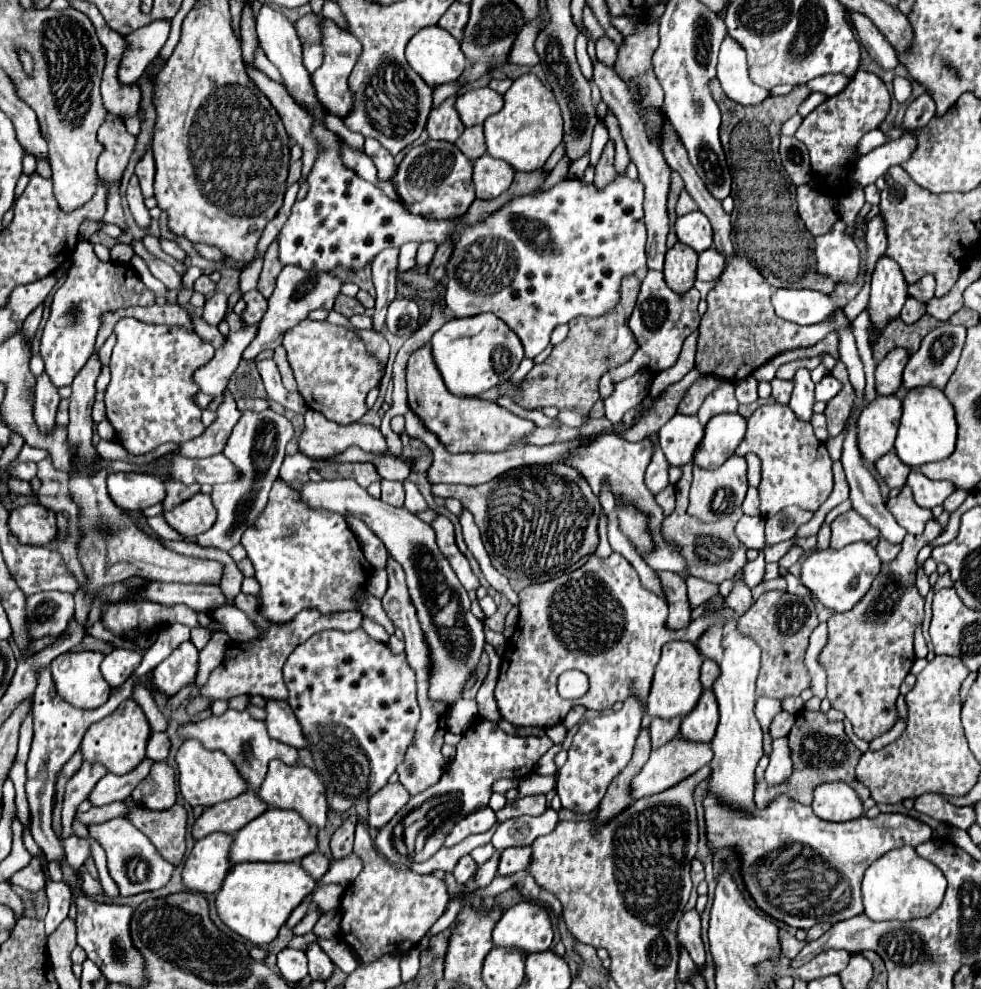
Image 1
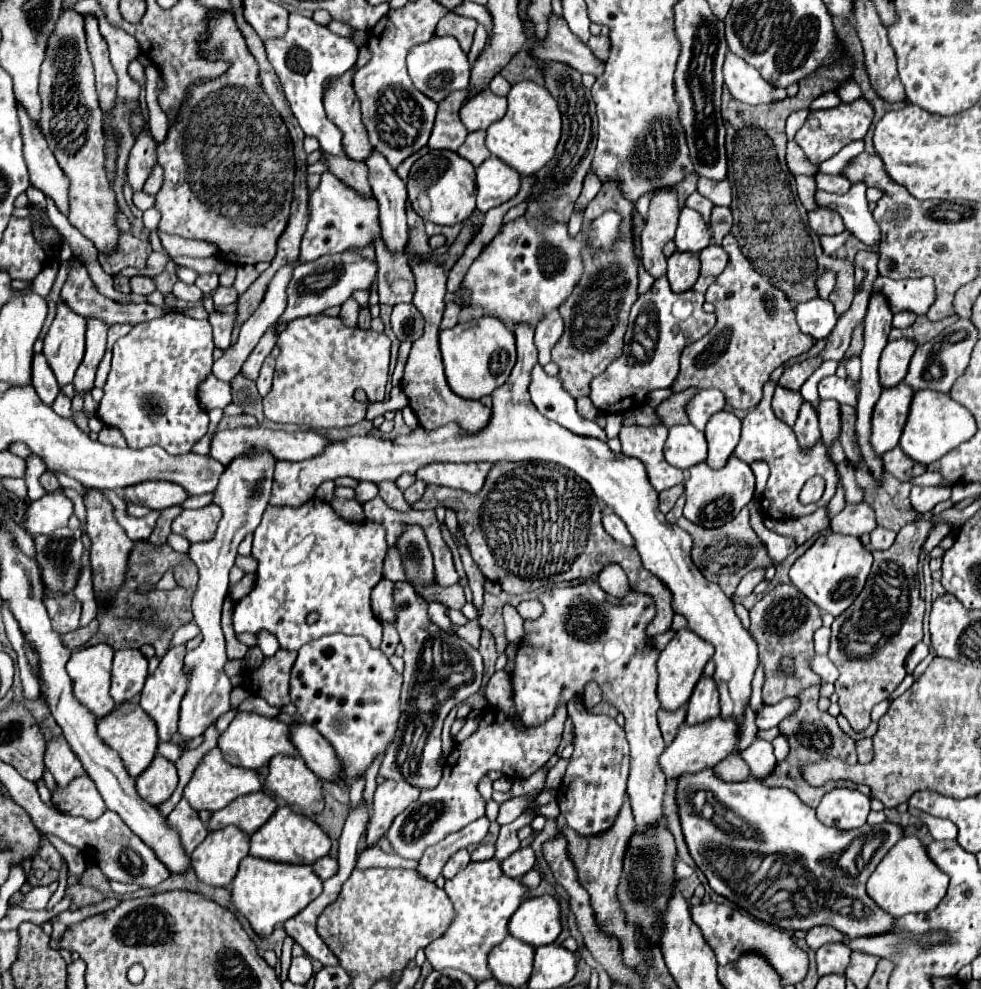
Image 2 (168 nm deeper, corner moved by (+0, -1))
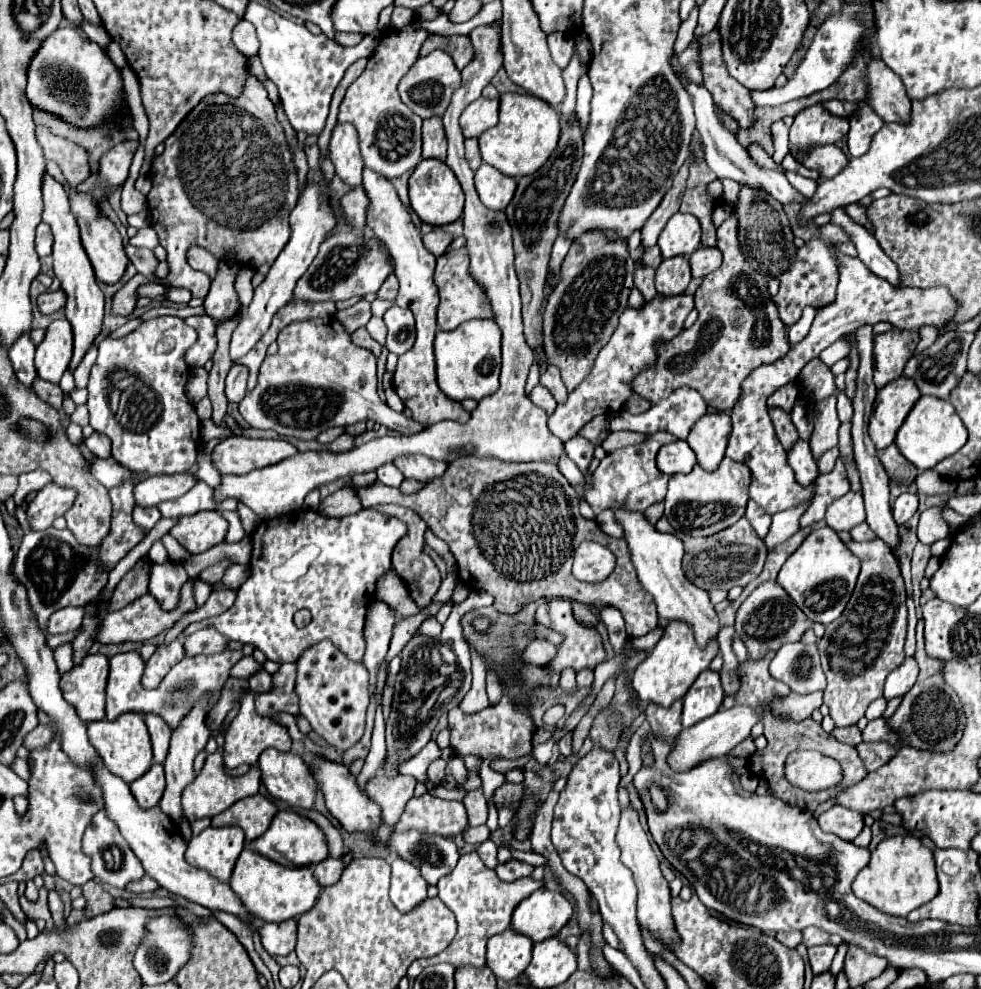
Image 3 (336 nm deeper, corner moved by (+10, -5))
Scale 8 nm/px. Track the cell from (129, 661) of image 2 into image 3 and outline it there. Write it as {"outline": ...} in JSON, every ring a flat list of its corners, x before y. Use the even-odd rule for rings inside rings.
{"outline":[[243,644,241,650,225,650,219,654,209,656,185,656,179,664,175,664,167,678,161,680,161,684,153,690,145,690,141,686,143,676,143,658,139,652,123,652,113,656,111,670,109,670,109,682,107,682,107,720,115,720,117,716,125,712,139,712,139,714,157,714,161,716,171,730,177,730,177,726,183,722,183,718,191,712,191,708,199,702,199,698,209,692,209,706,207,712,219,702,219,694,223,684,229,678,229,670,245,656,251,656,255,652,255,646]]}

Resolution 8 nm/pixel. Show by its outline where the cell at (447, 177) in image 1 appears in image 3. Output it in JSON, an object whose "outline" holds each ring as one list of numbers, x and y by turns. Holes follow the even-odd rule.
{"outline":[[423,160,417,164,409,178,409,198,411,198,411,208,415,214,421,218,421,222,431,224,431,226,445,226,461,218,463,214,463,190,449,166,441,160]]}

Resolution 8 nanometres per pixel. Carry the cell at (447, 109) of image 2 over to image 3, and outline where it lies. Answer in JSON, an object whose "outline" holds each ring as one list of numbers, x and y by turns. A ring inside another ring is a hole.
{"outline":[[441,118,423,120,423,158,445,160,445,130]]}

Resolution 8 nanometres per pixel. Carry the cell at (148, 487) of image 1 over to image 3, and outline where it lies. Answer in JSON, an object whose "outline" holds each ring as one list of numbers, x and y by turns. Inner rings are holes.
{"outline":[[191,472,171,476,149,476,135,484,135,502,141,506,157,506,163,500,175,500,189,492,197,482]]}

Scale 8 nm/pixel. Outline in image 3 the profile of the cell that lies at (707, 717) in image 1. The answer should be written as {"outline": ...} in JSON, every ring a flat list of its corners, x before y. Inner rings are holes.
{"outline":[[703,670,683,696,683,728,689,728,713,716,723,702,719,672]]}

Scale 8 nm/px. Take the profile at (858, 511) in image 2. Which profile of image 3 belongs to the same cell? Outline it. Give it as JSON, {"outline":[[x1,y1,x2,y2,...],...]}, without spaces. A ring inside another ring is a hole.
{"outline":[[847,492,839,500,835,500,825,514,827,524,839,532,839,530,851,530,853,526,861,524,865,520,863,510,863,496,861,492]]}

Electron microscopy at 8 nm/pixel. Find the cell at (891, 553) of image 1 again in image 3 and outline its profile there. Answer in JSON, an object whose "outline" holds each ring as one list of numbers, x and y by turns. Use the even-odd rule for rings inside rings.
{"outline":[[867,522,857,524,853,530,849,530,849,534,853,540,873,540,875,538,875,534,873,534,873,530,869,530]]}

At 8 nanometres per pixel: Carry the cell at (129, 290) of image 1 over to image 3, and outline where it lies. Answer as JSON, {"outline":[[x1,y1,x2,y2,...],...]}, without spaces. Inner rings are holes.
{"outline":[[55,320,47,328,45,340,37,346,35,368,37,376,59,384,61,374,67,370,73,354,73,332,67,320]]}

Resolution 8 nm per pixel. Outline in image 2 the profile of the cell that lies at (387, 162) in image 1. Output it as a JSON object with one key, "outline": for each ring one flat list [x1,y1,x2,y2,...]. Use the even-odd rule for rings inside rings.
{"outline":[[377,150,369,154,367,166,373,196,379,202,383,244,391,254,399,254,405,250,409,242,407,218,405,218,405,200,407,200,405,182,397,176,391,164]]}

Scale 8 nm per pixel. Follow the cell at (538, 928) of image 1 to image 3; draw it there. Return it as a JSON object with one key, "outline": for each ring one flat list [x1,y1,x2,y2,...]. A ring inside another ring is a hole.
{"outline":[[535,890,531,896,527,896,513,912,513,920,511,920,511,928,519,934,529,936,533,942,541,942,545,938,555,936,571,918,573,914,573,906,571,902,561,894,561,892,553,892,553,890]]}

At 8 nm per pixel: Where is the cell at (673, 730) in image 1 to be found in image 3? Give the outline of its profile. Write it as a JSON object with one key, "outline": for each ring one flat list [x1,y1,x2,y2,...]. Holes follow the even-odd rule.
{"outline":[[681,700,673,702,673,706,669,706,669,708,663,708,663,706,657,706,651,702,647,706,645,714,647,714,647,720,651,724,653,736,673,740,683,730,681,728,681,708,683,708]]}

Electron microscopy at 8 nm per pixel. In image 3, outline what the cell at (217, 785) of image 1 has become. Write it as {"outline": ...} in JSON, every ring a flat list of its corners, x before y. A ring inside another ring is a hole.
{"outline":[[235,703,235,706,233,706,223,721,222,731,215,736,219,746,217,752,207,756,203,770,201,770,201,772,195,776,195,780,185,788,185,794,183,794,183,810,185,810,185,818,187,818,189,822,199,820,199,818,205,818,205,816,213,818,213,816,225,812,225,810,227,810,229,806,233,806,237,800,247,798,247,796,255,796,255,794,259,792,259,784,261,784,261,770,259,770,259,766,251,766,251,770,249,770,247,774,243,774,243,776,229,776,229,774,225,772,225,766,223,766,225,734,229,724,233,718,237,716,239,710,240,704]]}

